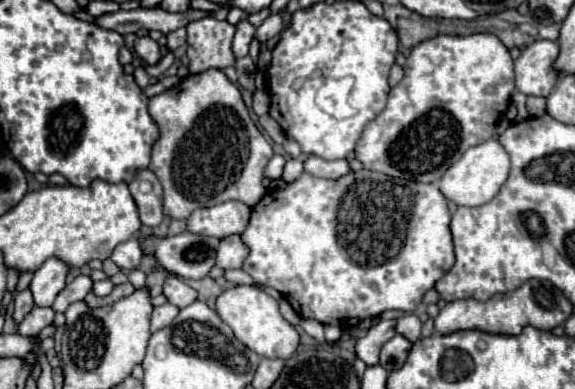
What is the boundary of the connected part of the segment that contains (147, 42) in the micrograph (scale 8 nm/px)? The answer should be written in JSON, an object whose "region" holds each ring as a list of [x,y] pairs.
{"region":[[[137,37],[137,41],[135,41],[135,53],[143,61],[147,61],[149,65],[157,65],[159,59],[161,59],[161,49],[159,49],[157,41],[153,41],[151,37]]]}

